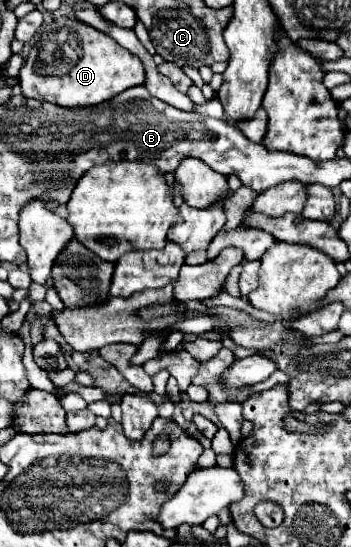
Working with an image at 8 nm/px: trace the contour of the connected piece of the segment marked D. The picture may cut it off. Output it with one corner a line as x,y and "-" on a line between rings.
58,18
48,24
48,28
40,34
40,42
32,46
22,70
20,70
20,88
24,96
32,96
36,100
44,102
54,102
60,106
90,106
90,104
100,104
104,100
110,100
112,96
144,84
144,66
138,56
122,48
114,38
108,34
98,32
96,28
80,22
80,20
70,20
70,18

